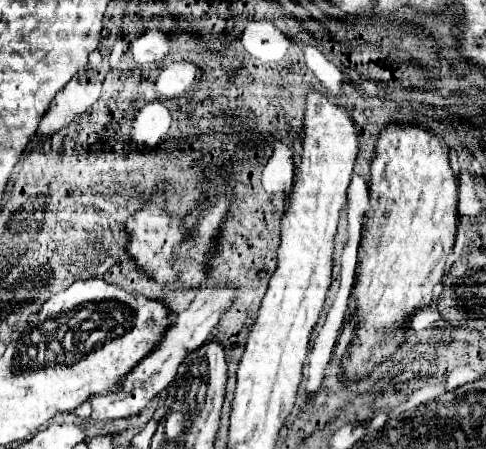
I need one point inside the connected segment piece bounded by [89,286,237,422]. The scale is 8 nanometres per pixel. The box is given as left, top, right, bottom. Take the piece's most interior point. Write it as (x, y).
(192, 327)

